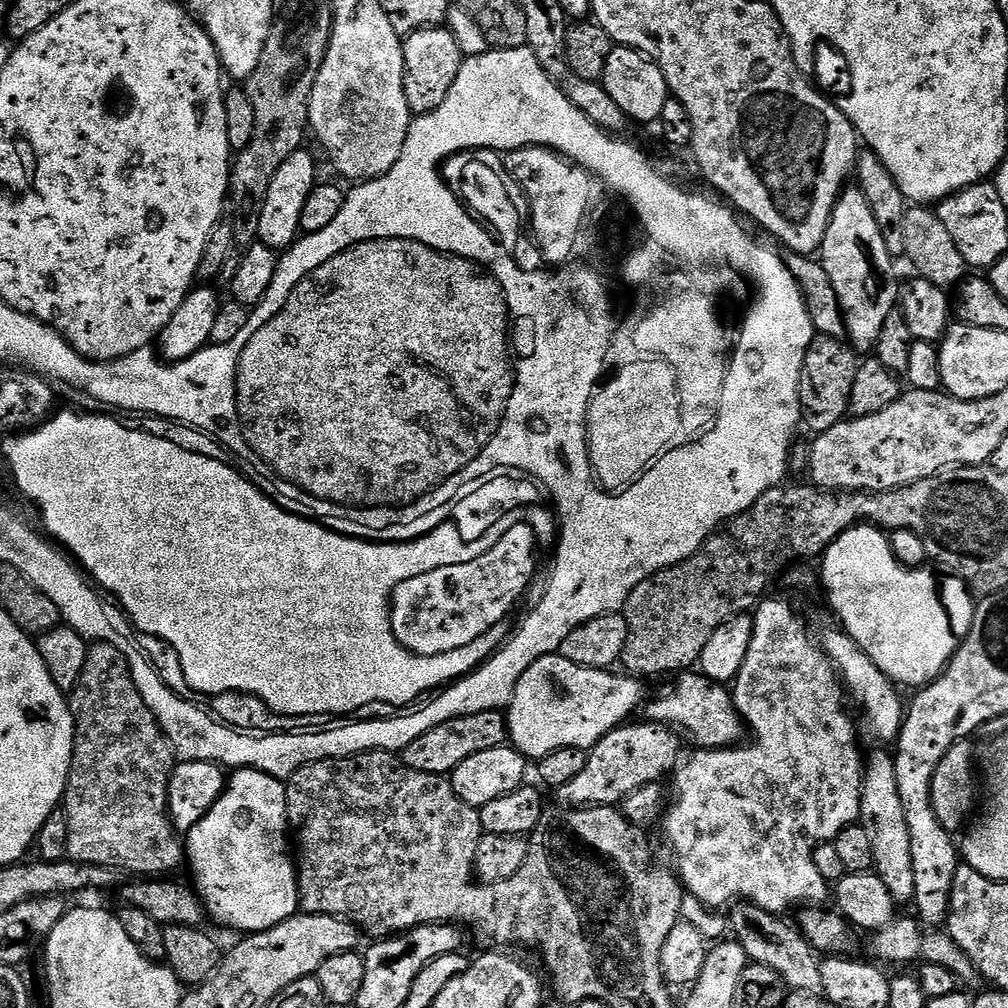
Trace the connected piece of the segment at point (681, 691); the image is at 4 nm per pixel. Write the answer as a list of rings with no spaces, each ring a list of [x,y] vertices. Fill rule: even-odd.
[[[696,670],[681,672],[673,684],[664,684],[652,701],[642,708],[643,719],[653,724],[662,724],[673,730],[685,728],[701,749],[731,748],[739,745],[746,736],[746,725],[732,699],[731,691],[725,685],[706,678]],[[648,704],[648,705],[647,705]],[[744,736],[744,737],[743,737]]]

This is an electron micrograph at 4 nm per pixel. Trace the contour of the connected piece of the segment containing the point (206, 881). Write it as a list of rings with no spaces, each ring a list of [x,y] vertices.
[[[257,768],[233,771],[227,777],[224,792],[218,802],[214,802],[202,822],[187,832],[186,864],[192,867],[191,879],[204,902],[207,915],[211,919],[213,916],[222,927],[240,932],[236,934],[265,932],[278,926],[278,922],[286,922],[286,918],[297,915],[300,908],[300,885],[298,868],[290,851],[285,781],[260,772]]]

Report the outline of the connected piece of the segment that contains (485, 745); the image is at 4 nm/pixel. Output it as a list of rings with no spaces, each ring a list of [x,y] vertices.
[[[482,710],[482,714],[466,714],[458,718],[450,718],[450,722],[442,722],[442,726],[434,726],[434,730],[426,730],[406,746],[402,759],[410,770],[422,770],[422,774],[438,774],[448,776],[466,758],[480,753],[482,750],[503,748],[509,743],[508,717],[503,711]]]

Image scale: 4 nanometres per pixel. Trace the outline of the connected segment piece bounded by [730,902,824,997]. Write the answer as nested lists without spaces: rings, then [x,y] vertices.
[[[747,902],[737,903],[731,912],[731,935],[736,943],[742,946],[742,950],[746,950],[751,963],[770,966],[770,970],[778,973],[792,992],[802,992],[810,996],[824,996],[822,970],[820,969],[821,957],[816,949],[809,944],[808,939],[801,934],[799,927],[792,925],[791,928],[777,913],[767,912],[758,905]]]

